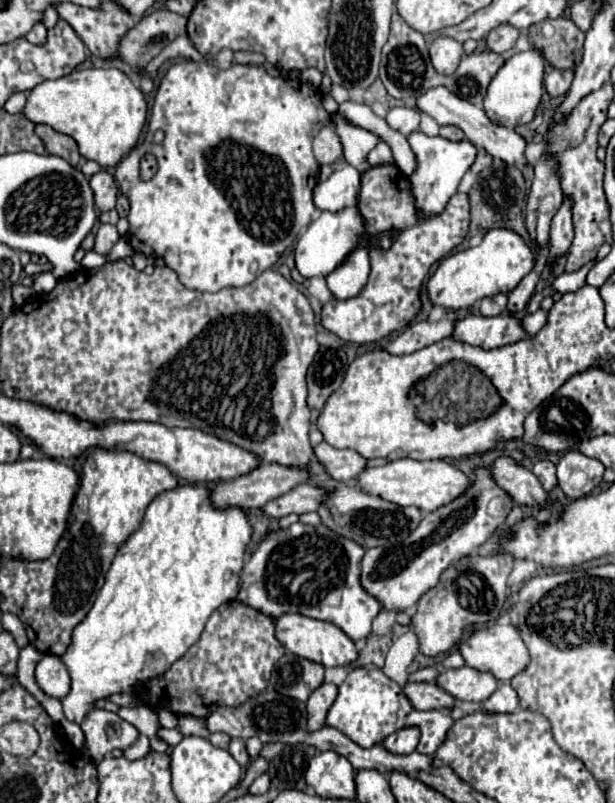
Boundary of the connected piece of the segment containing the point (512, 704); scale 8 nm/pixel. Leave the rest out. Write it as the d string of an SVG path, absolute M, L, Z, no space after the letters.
M502 685L502 687L496 689L496 693L492 697L486 699L484 711L492 711L492 713L512 713L512 711L518 709L518 705L520 705L518 693L510 685Z

